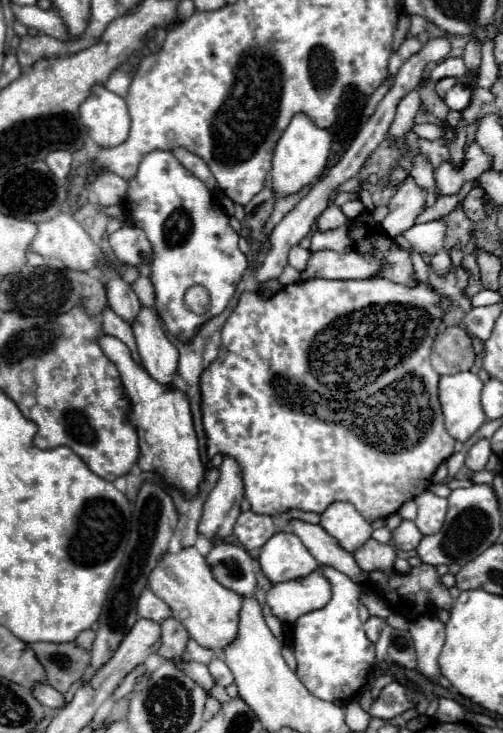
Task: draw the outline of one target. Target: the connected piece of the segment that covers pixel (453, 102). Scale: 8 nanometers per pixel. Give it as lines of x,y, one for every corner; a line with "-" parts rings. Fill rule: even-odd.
454,85
446,97
444,103
452,109
452,111
464,111
470,105
470,87
466,85

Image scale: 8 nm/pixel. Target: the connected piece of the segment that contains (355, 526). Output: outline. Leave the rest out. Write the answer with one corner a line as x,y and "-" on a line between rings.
348,501
332,503
320,515
320,527
338,539
338,543
350,553
360,549
372,533
372,525

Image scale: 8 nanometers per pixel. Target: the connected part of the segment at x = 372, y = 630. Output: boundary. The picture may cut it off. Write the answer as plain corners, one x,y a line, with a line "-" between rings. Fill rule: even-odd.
370,617
370,619
364,623
366,637
368,637
372,643
376,643
384,625
386,625
386,621
384,621
384,619
380,619
380,617

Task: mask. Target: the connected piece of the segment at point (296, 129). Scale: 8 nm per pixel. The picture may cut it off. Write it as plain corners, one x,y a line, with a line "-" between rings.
296,113
274,149
270,181
272,181
272,189
276,197
298,193
302,187
316,183
326,169
330,143
332,143
332,137
328,129
320,129
318,125
314,125
314,121
306,113

